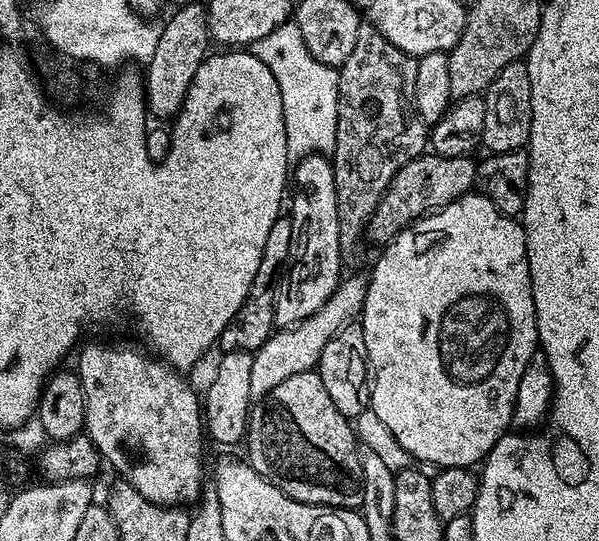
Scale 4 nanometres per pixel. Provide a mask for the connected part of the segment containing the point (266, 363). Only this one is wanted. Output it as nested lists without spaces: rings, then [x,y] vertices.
[[[365,277],[341,279],[332,296],[315,312],[293,328],[275,331],[271,338],[253,355],[253,369],[250,370],[250,394],[253,403],[259,403],[280,382],[286,381],[293,374],[311,371],[319,365],[321,351],[326,342],[335,336],[341,328],[353,323],[363,308],[367,279]]]

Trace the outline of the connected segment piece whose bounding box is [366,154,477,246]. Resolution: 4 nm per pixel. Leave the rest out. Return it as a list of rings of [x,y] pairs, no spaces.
[[[425,154],[406,162],[390,182],[388,192],[378,202],[368,223],[367,239],[377,246],[388,244],[403,228],[416,220],[450,206],[458,198],[469,195],[476,188],[477,161],[472,156],[438,156]]]

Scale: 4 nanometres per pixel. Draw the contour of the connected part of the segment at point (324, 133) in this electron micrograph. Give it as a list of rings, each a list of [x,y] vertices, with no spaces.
[[[289,22],[270,30],[266,38],[254,42],[250,46],[253,56],[258,57],[266,66],[270,66],[270,74],[278,82],[282,90],[282,110],[286,122],[286,150],[293,161],[313,154],[330,154],[336,145],[336,127],[338,126],[338,82],[340,73],[331,64],[323,64],[314,59],[302,40],[302,30],[294,22]]]

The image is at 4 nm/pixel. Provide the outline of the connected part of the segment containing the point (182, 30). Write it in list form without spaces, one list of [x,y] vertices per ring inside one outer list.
[[[203,3],[182,5],[162,24],[158,46],[154,46],[154,58],[146,62],[148,73],[145,71],[142,76],[146,103],[153,117],[172,118],[180,111],[190,90],[190,82],[194,80],[194,74],[198,74],[198,66],[209,51],[208,44],[210,45],[208,9]]]

